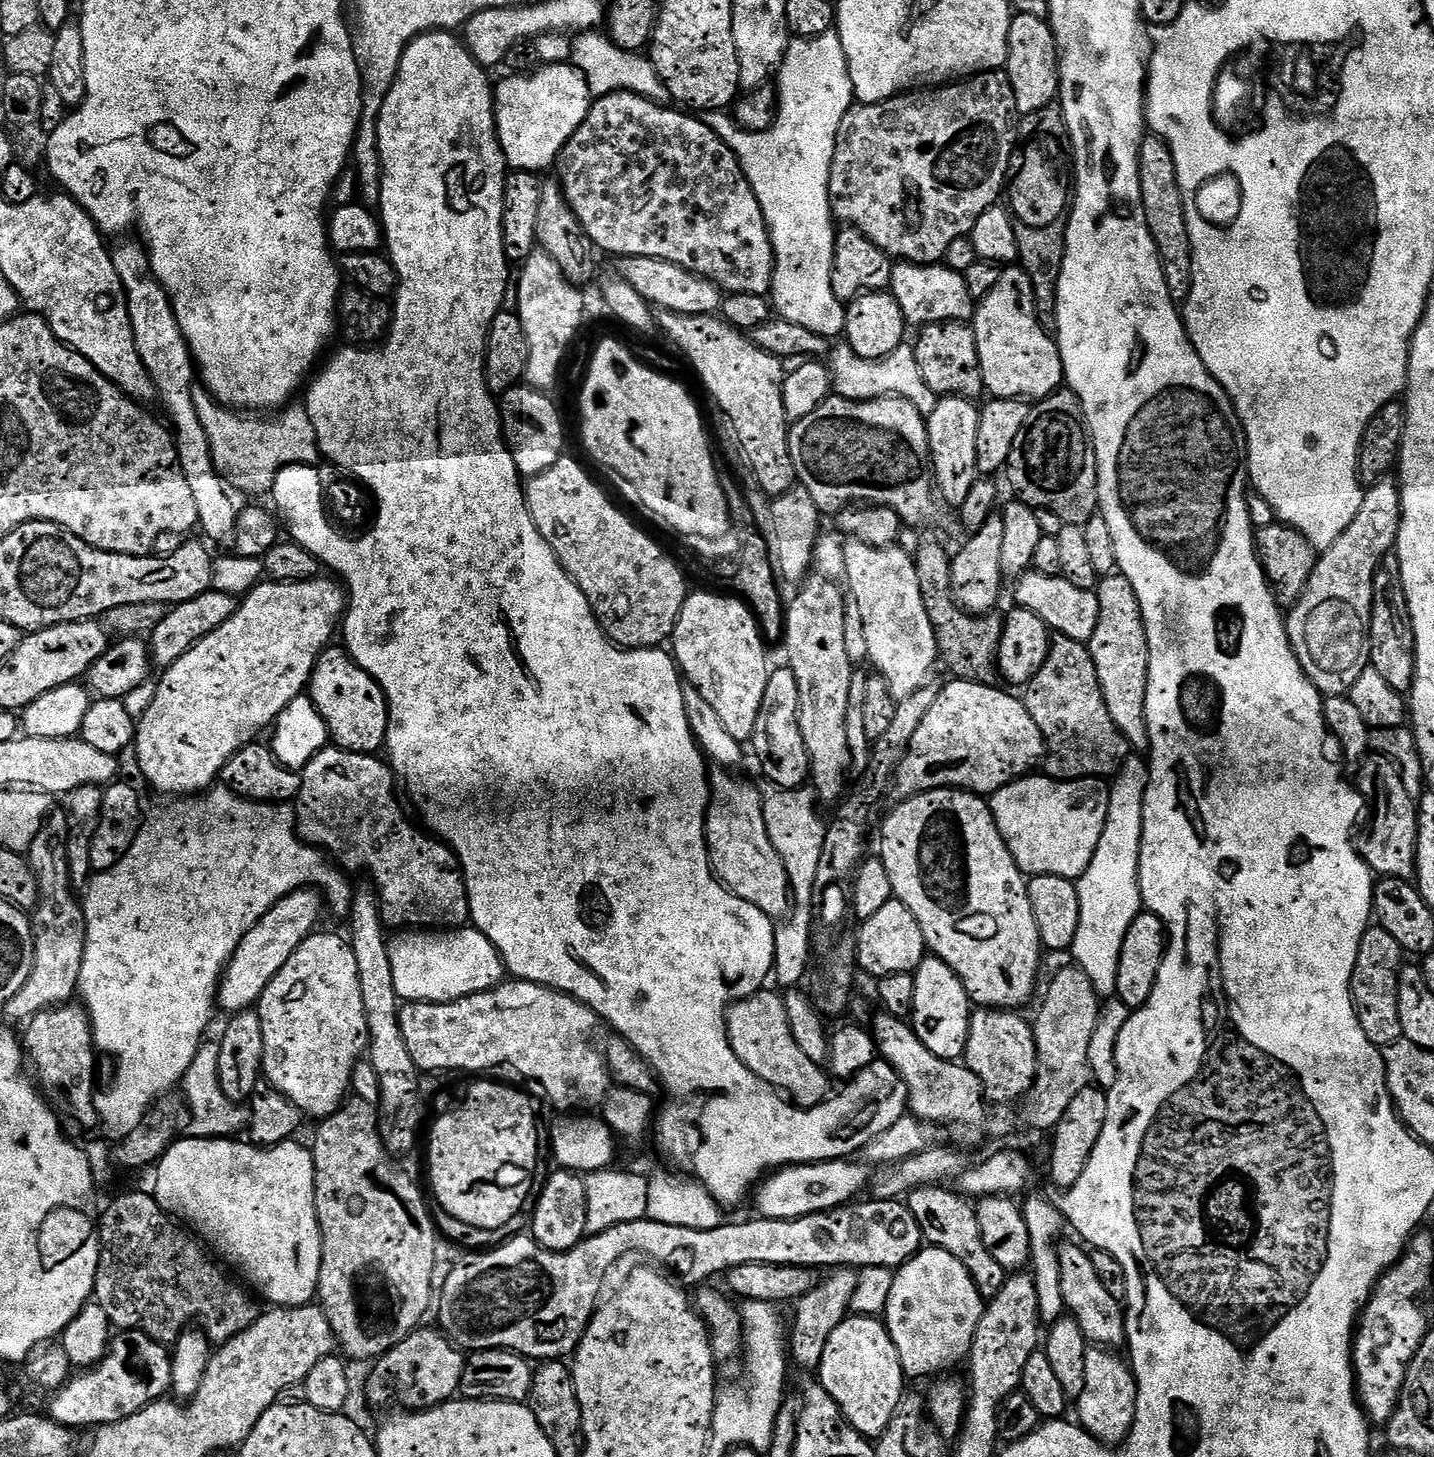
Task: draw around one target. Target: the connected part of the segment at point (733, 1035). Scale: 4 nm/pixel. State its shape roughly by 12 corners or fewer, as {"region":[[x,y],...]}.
{"region":[[761,990],[728,1009],[728,1042],[797,1108],[830,1092],[798,1050],[783,995]]}

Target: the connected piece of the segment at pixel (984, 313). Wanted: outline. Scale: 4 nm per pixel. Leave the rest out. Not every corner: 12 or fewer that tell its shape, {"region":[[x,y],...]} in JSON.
{"region":[[1008,266],[970,327],[989,397],[1065,383],[1030,278]]}

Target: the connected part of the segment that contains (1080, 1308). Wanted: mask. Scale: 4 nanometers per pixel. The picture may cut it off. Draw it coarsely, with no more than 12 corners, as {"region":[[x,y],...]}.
{"region":[[1061,1243],[1065,1309],[1085,1339],[1126,1341],[1121,1303],[1108,1296],[1091,1255]]}

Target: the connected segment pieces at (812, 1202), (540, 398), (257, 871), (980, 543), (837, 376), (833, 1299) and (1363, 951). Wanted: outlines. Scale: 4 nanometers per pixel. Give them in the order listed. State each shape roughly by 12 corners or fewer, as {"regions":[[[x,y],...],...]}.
{"regions":[[[794,1164],[755,1189],[766,1220],[797,1220],[859,1197],[869,1169]],[[547,392],[499,397],[504,442],[521,477],[565,455],[564,420]],[[223,786],[91,878],[78,996],[132,1132],[184,1076],[189,1139],[250,1120],[200,1039],[238,942],[354,888]],[[1004,517],[951,557],[950,590],[969,616],[1000,600]],[[847,342],[830,352],[835,395],[908,400],[927,418],[938,397],[915,347],[863,360]],[[829,1271],[795,1301],[790,1360],[819,1369],[826,1338],[849,1315],[861,1277]],[[1370,926],[1352,971],[1358,1022],[1383,1050],[1398,1018],[1402,949]]]}

